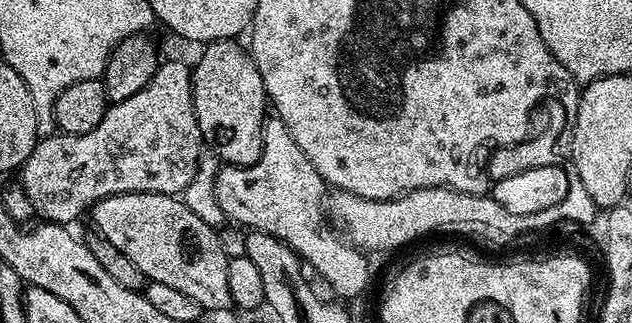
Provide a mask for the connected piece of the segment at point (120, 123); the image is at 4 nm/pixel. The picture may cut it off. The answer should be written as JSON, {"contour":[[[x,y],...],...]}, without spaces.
{"contour":[[[164,59],[145,87],[120,104],[111,104],[105,118],[89,134],[42,137],[21,169],[21,183],[25,194],[29,194],[29,202],[33,202],[35,216],[49,224],[71,226],[82,212],[84,215],[97,201],[110,196],[130,192],[183,194],[194,182],[199,172],[199,155],[205,152],[201,126],[191,101],[191,74],[192,69],[181,61]]]}

